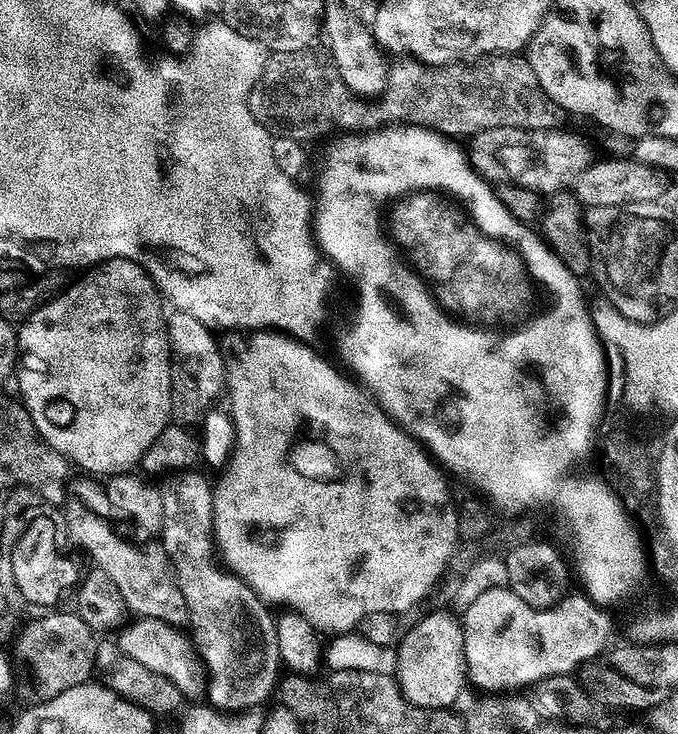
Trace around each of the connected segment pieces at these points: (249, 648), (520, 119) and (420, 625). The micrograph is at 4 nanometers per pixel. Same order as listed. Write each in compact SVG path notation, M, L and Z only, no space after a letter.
M180 470L169 475L164 486L159 489L162 498L162 522L158 533L165 552L169 556L176 574L182 598L188 607L188 621L192 626L191 635L198 647L199 656L204 661L210 679L206 684L206 700L213 704L213 709L236 714L241 710L256 710L268 695L278 688L278 677L282 672L282 663L276 637L276 620L268 612L269 605L261 600L260 595L245 583L233 576L218 563L214 551L212 535L212 490L213 485L197 470Z
M497 54L471 62L449 62L439 66L425 64L415 58L396 58L391 61L388 70L388 87L376 100L375 108L344 108L350 96L339 75L332 80L330 88L328 84L324 84L324 88L316 88L316 108L320 108L320 100L324 100L324 108L332 108L332 112L316 112L316 116L324 116L324 120L336 120L336 105L339 104L340 120L344 120L344 124L384 126L389 122L403 122L434 128L449 138L471 138L491 128L559 128L566 119L564 108L550 99L546 90L542 90L530 62L520 54Z
M432 612L424 616L398 640L394 675L400 693L419 708L451 709L466 685L464 666L464 630L459 619L448 612Z

